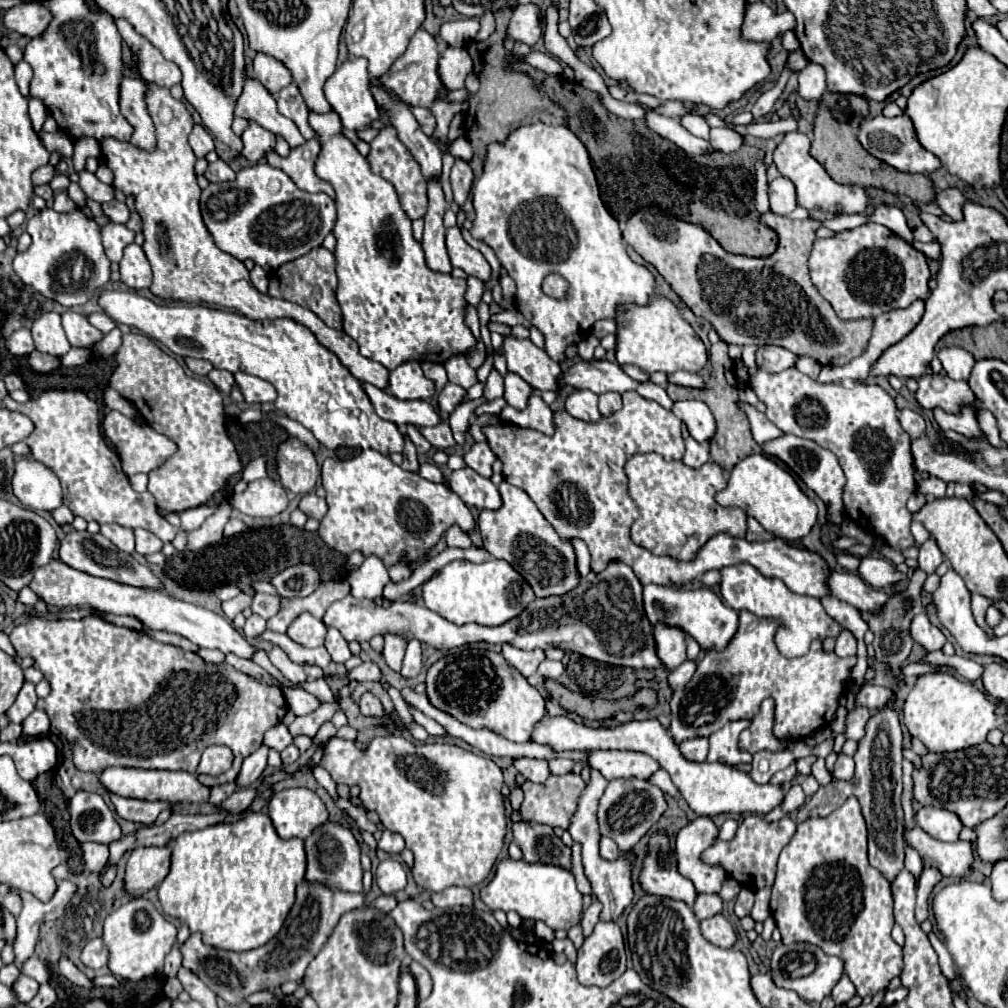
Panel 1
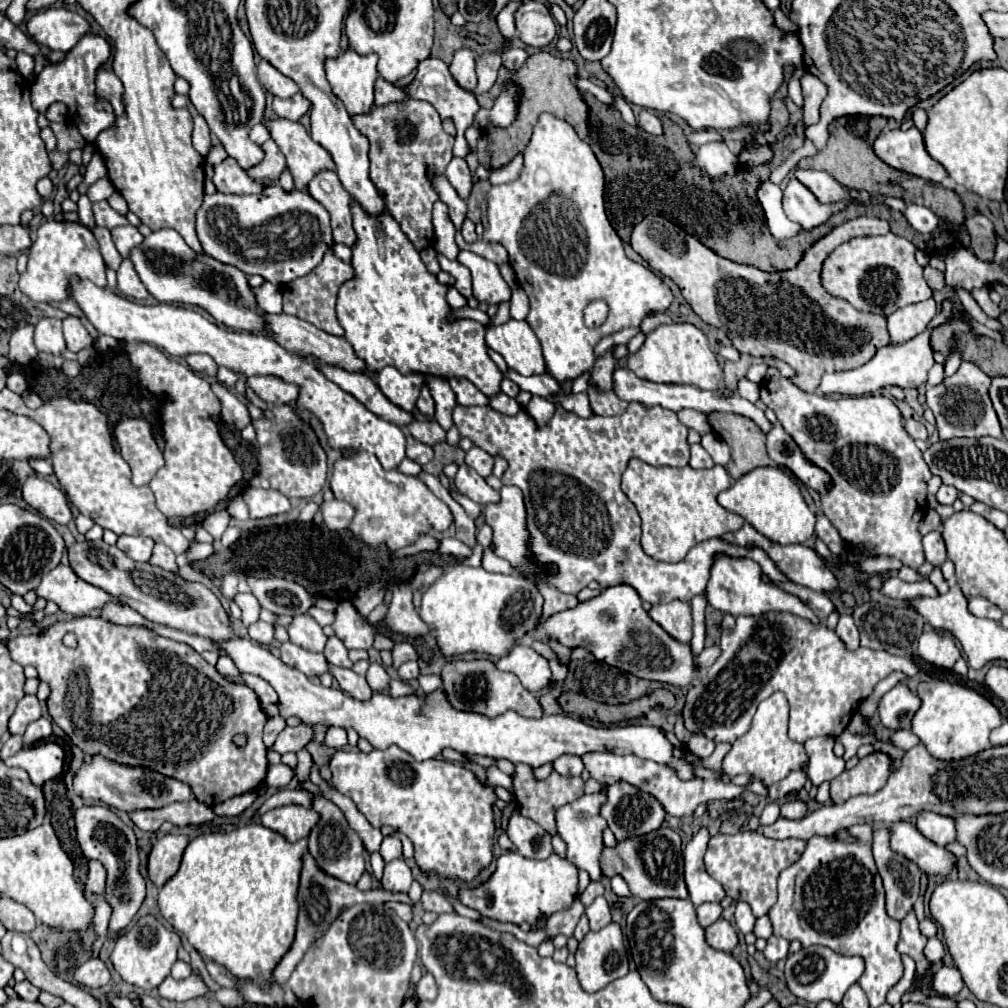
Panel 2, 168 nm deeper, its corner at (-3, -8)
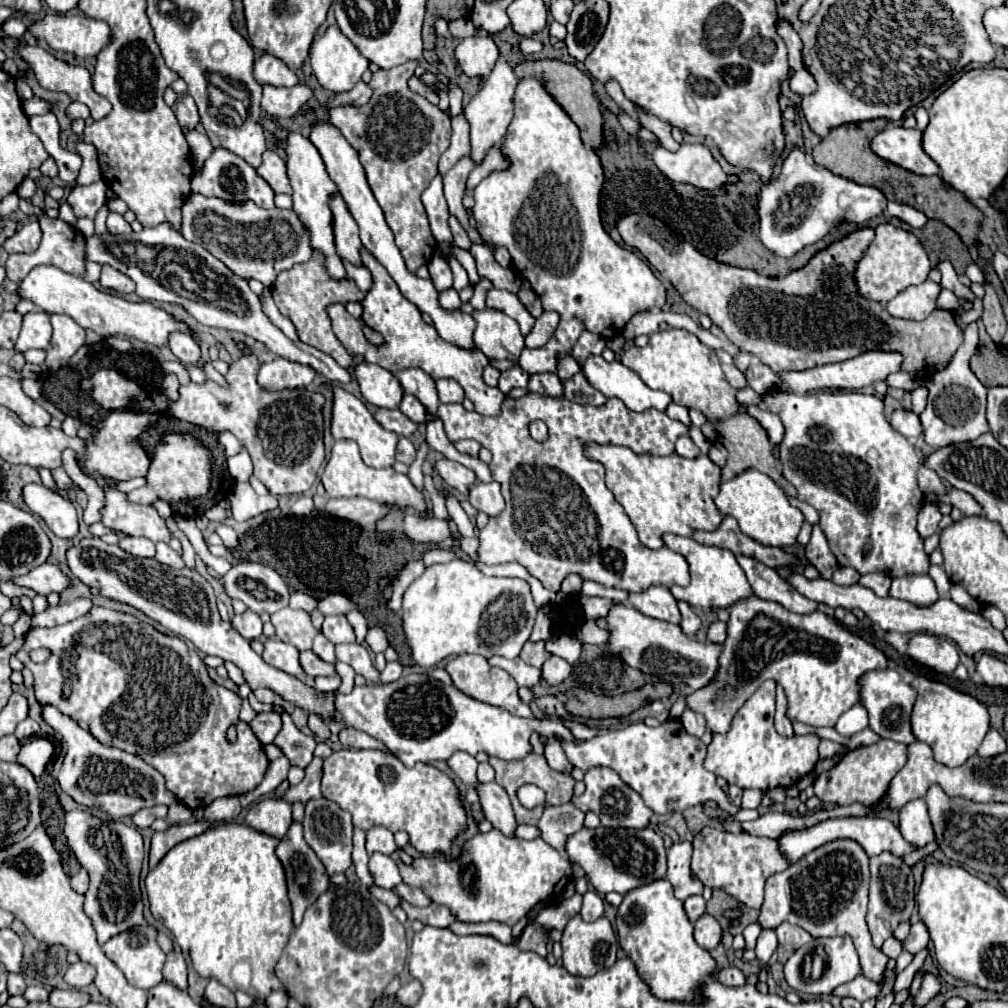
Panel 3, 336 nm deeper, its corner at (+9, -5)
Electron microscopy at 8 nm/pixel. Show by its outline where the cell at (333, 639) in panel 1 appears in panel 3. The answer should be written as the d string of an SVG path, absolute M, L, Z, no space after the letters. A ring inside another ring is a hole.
M318 633L318 637L314 639L314 647L312 647L312 651L314 651L322 661L326 661L326 663L336 663L334 645L332 645L322 633Z

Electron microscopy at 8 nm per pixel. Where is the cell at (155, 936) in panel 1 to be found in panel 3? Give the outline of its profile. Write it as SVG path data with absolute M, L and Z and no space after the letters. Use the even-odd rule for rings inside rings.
M134 927L104 943L104 953L120 967L130 985L150 989L162 977L164 951L156 943L154 927Z

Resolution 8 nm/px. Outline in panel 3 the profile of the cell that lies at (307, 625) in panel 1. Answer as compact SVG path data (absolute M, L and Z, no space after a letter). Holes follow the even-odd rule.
M284 607L284 609L276 611L272 615L272 625L276 627L278 639L294 645L300 651L310 649L312 641L314 641L314 633L318 635L318 631L314 629L314 625L310 621L310 615L302 609Z

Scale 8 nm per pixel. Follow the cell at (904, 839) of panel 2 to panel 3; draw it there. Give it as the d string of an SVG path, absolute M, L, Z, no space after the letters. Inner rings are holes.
M870 815L870 817L838 817L838 819L826 819L826 821L820 821L812 827L804 827L804 829L794 829L794 831L786 831L782 833L776 841L778 841L778 851L784 855L784 859L788 861L788 865L794 865L800 857L808 855L810 851L830 843L830 841L836 841L836 839L854 839L856 843L860 843L864 847L864 851L874 857L874 855L880 855L884 851L892 853L892 855L906 855L910 853L914 847L900 835L898 827L884 819L884 817L876 817L876 815Z

